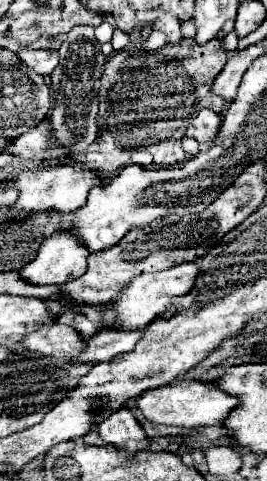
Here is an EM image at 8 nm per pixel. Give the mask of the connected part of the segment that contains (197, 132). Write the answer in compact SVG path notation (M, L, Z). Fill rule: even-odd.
M200 110L198 116L190 122L188 130L186 130L186 136L198 140L200 144L202 142L212 142L214 136L218 134L218 128L220 128L220 114L212 112L212 110Z

